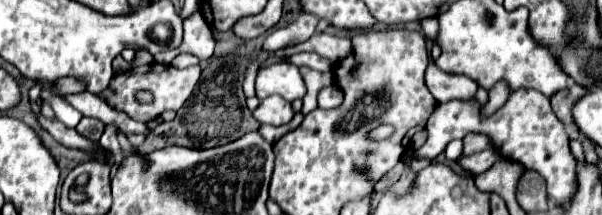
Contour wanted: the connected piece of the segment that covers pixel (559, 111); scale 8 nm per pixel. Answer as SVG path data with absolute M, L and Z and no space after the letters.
M570 82L564 90L558 90L550 102L552 102L552 110L558 116L558 120L562 120L564 124L572 124L572 104L582 96L586 88L580 88L576 82Z

